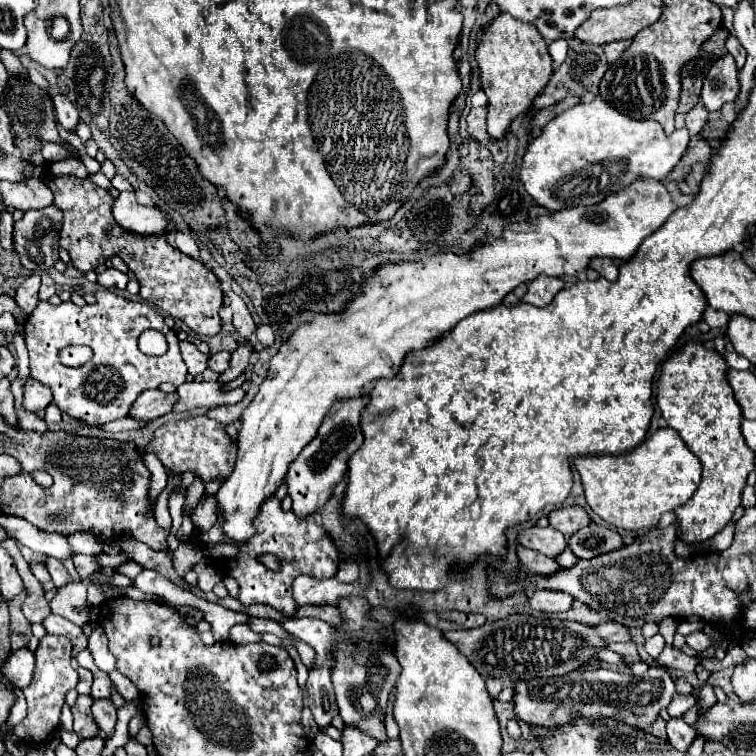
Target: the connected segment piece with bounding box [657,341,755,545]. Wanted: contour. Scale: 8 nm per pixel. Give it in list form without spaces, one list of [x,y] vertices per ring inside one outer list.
[[[687,343],[673,355],[669,355],[661,367],[661,377],[657,381],[657,405],[663,413],[663,419],[671,429],[675,429],[681,439],[685,441],[687,449],[701,461],[703,475],[699,489],[693,493],[693,497],[681,505],[675,511],[677,517],[677,537],[687,545],[699,545],[709,539],[713,539],[723,527],[731,521],[737,507],[741,507],[741,493],[745,489],[747,475],[755,469],[755,453],[745,445],[745,439],[741,437],[741,409],[733,397],[731,387],[727,385],[727,365],[721,355],[715,351],[705,349],[701,343]]]

